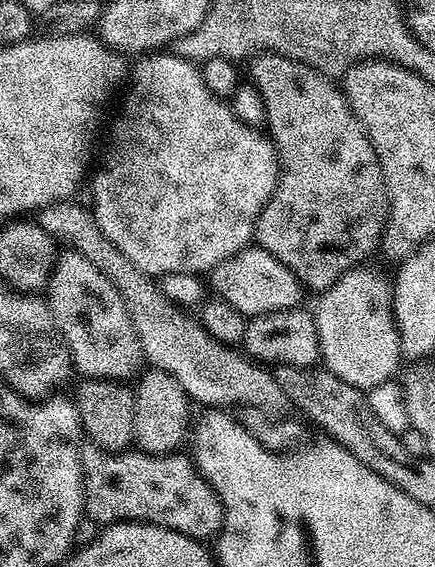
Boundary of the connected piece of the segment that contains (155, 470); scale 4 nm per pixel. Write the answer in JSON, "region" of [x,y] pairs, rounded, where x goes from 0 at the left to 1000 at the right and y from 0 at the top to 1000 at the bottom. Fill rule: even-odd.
{"region":[[[191,783],[189,857],[198,871],[175,949],[182,963],[211,958],[234,935],[280,919],[386,929],[462,956],[471,956],[474,947],[499,949],[510,937],[515,901],[497,866],[487,866],[444,811],[418,795],[251,799],[228,785]]]}

